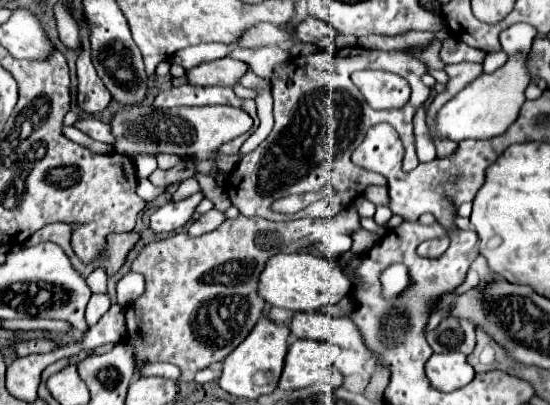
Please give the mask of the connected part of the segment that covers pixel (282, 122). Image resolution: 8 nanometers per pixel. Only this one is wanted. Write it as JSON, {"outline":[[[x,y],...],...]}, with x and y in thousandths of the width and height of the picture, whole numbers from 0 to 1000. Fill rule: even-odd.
{"outline":[[[656,114],[645,119],[591,119],[558,138],[533,143],[493,202],[496,227],[496,286],[500,311],[482,351],[475,351],[460,375],[445,380],[442,400],[442,444],[424,454],[413,449],[409,469],[420,489],[420,504],[438,519],[442,533],[475,533],[485,543],[525,543],[525,538],[602,538],[613,523],[627,519],[660,469],[675,454],[704,454],[704,440],[689,425],[664,420],[638,400],[642,370],[660,351],[667,321],[689,301],[711,306],[736,360],[733,420],[747,425],[758,415],[762,390],[755,375],[751,341],[751,281],[755,267],[776,247],[780,217],[769,212],[765,188],[776,178],[773,158],[740,138],[736,128],[696,128],[667,123]],[[645,173],[704,173],[736,193],[747,212],[747,247],[725,272],[678,272],[664,257],[656,227],[649,227],[638,202],[638,178]],[[591,459],[605,459],[613,479],[605,504],[573,504],[558,509],[540,528],[518,533],[493,523],[493,499],[507,484],[547,479],[547,474],[580,474]]]}

